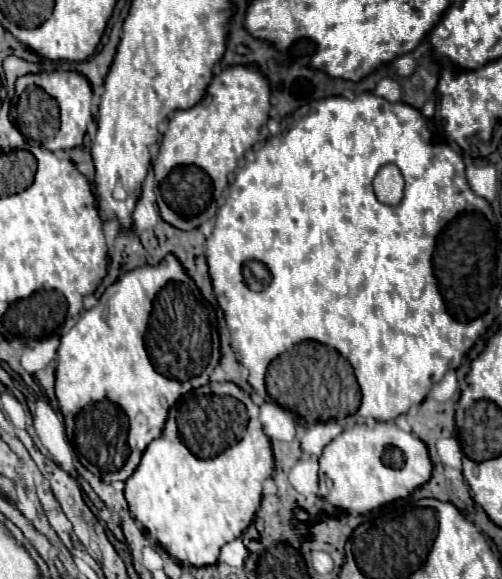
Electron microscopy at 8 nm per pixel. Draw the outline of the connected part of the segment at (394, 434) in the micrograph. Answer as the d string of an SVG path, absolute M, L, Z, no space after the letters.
M355 413L346 417L343 422L343 432L325 446L319 458L319 496L325 500L327 508L334 506L357 514L369 514L371 510L387 502L393 502L397 498L407 498L415 488L425 484L429 476L431 476L431 460L425 442L397 428L394 420L369 422L366 418L357 417Z

